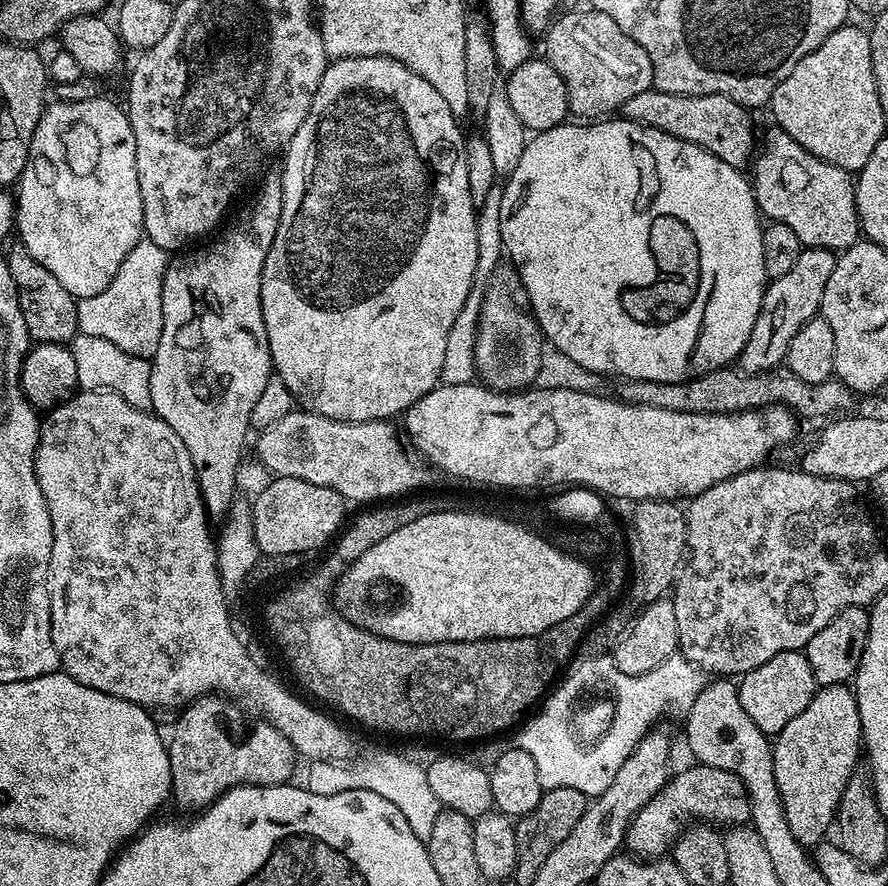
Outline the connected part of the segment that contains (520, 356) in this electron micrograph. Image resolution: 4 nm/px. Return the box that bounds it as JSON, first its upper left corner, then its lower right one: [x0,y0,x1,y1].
[474,266,543,391]

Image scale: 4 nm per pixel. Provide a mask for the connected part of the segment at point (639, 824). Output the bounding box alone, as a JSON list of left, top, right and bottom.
[626,763,751,858]

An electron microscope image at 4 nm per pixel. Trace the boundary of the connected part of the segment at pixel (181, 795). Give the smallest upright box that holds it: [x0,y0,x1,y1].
[167,694,298,810]

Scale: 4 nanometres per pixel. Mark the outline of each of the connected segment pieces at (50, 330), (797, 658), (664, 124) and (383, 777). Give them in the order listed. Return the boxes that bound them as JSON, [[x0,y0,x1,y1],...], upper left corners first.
[[7,242,80,345],[738,650,818,738],[622,90,758,170],[306,756,442,842]]

